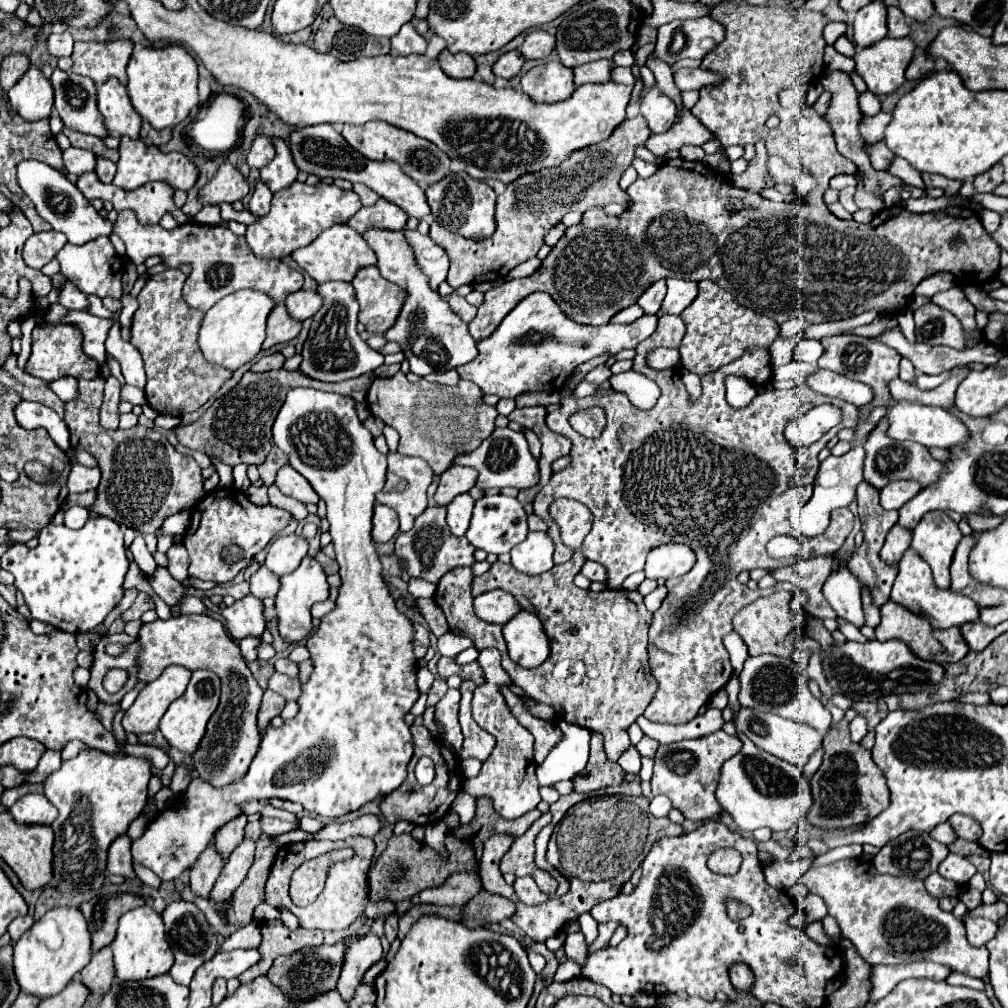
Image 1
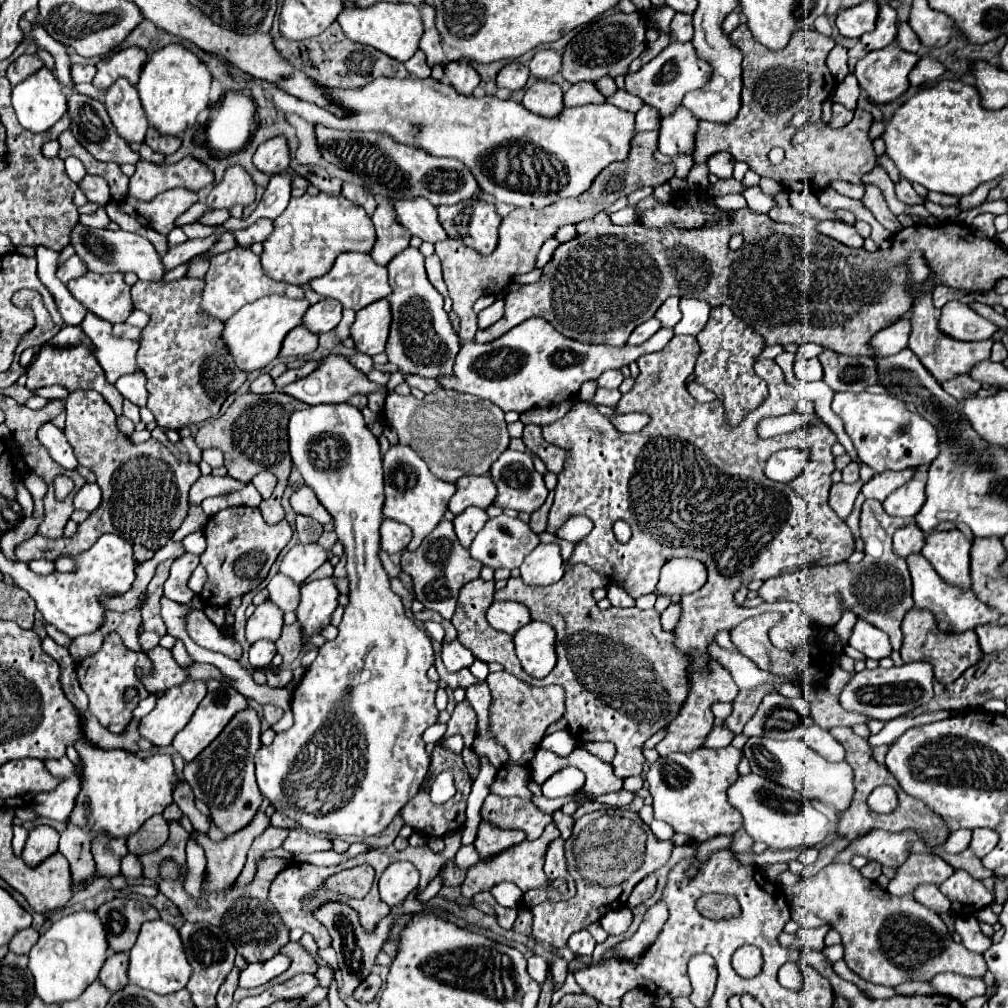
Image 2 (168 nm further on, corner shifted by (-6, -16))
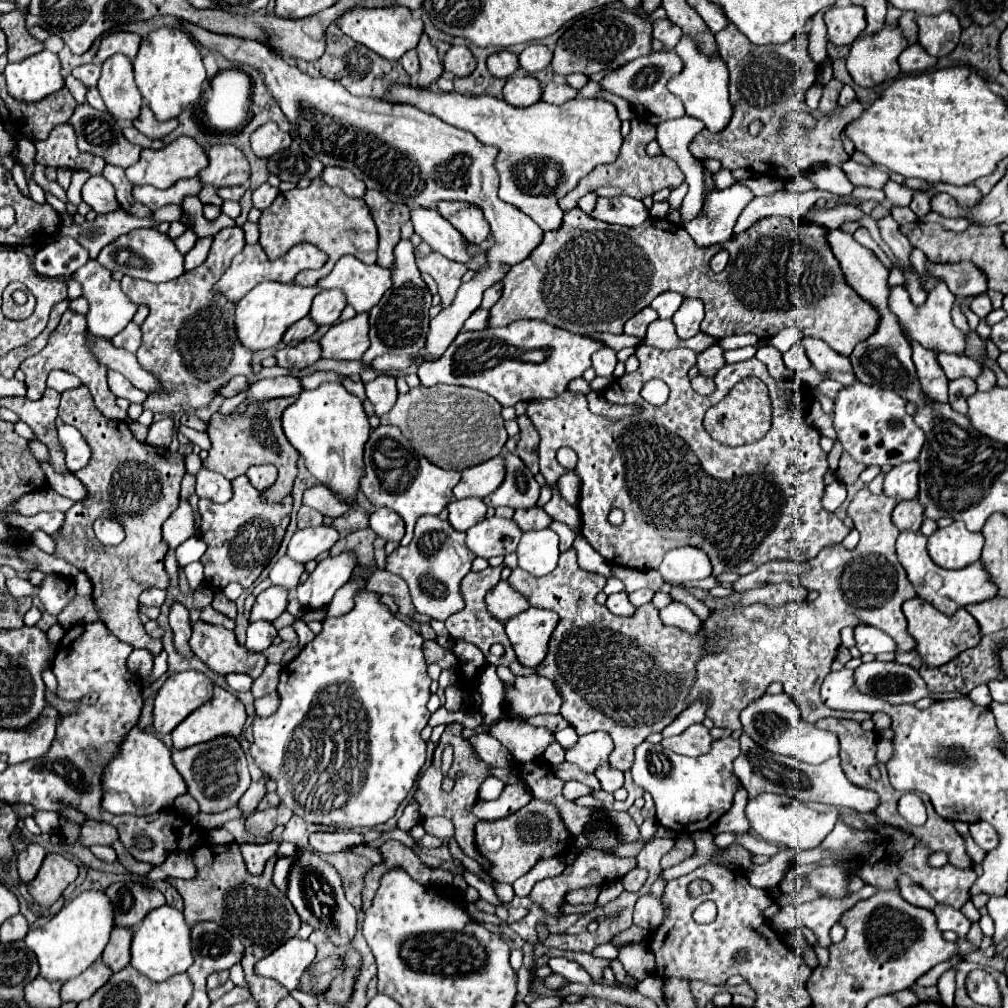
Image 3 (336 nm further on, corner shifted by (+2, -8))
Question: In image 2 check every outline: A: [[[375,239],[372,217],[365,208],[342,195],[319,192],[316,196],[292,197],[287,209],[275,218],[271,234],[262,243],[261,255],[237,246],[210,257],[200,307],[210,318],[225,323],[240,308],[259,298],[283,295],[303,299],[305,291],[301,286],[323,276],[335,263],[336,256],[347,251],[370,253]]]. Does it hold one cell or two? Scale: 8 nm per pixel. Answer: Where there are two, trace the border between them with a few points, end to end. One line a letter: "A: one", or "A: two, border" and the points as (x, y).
A: two, border (260, 255), (259, 263), (266, 275), (272, 279), (300, 286)

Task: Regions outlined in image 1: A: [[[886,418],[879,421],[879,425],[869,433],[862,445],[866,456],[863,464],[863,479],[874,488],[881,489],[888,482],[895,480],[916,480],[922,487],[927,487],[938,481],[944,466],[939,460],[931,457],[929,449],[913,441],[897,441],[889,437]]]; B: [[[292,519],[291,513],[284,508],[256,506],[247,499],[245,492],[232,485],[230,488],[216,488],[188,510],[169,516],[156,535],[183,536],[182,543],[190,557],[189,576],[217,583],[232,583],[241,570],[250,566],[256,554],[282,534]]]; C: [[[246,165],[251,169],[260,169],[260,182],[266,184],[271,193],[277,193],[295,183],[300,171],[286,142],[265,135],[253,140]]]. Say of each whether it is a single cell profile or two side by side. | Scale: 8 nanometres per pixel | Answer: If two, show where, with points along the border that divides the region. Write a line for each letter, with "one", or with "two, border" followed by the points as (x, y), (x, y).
A: one
B: two, border (189, 509), (190, 523), (183, 536)
C: two, border (272, 138), (271, 141), (275, 153), (270, 161), (260, 169)

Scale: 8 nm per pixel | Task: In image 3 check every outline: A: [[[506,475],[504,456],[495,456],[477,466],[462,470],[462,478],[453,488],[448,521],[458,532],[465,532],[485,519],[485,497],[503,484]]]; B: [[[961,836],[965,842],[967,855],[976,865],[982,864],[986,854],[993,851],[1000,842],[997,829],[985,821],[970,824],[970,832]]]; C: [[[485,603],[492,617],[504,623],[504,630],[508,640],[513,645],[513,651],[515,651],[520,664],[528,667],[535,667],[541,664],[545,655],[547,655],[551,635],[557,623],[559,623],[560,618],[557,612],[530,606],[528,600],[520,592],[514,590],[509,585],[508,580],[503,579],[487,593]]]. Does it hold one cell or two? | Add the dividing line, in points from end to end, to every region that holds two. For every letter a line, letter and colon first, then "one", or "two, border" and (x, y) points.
A: two, border (454, 499), (472, 496), (483, 499)
B: two, border (970, 832), (969, 835), (972, 839), (987, 852)
C: two, border (530, 607), (513, 615), (504, 623)

